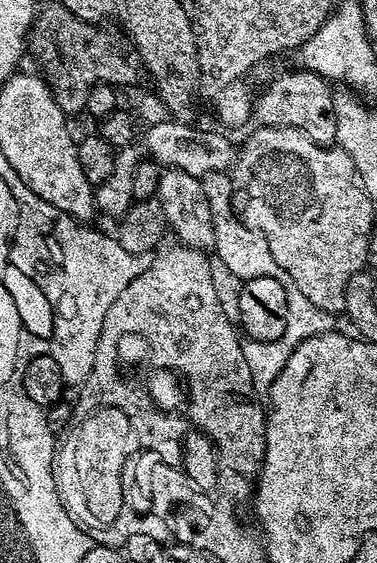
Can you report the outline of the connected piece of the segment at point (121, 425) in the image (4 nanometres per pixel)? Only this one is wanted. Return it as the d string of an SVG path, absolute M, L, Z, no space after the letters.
M100 407L68 428L58 441L55 456L51 459L51 473L55 475L55 485L64 508L87 536L99 536L99 532L109 532L109 526L115 524L124 513L123 467L126 466L127 455L131 452L131 440L133 442L132 417L117 407Z

